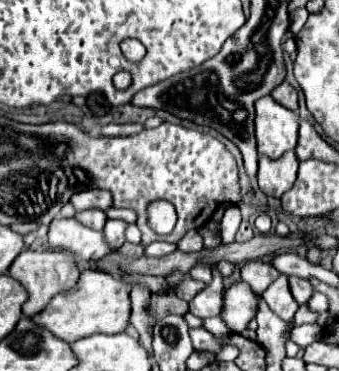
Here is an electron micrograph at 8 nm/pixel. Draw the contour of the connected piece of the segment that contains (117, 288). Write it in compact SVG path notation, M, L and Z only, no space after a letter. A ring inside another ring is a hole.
M84 270L78 284L58 296L48 304L44 312L34 316L38 324L44 328L50 328L54 336L60 340L68 340L70 344L92 336L96 332L100 334L118 334L124 332L130 320L130 292L128 284L122 278L116 278L106 272L96 272L96 270Z

